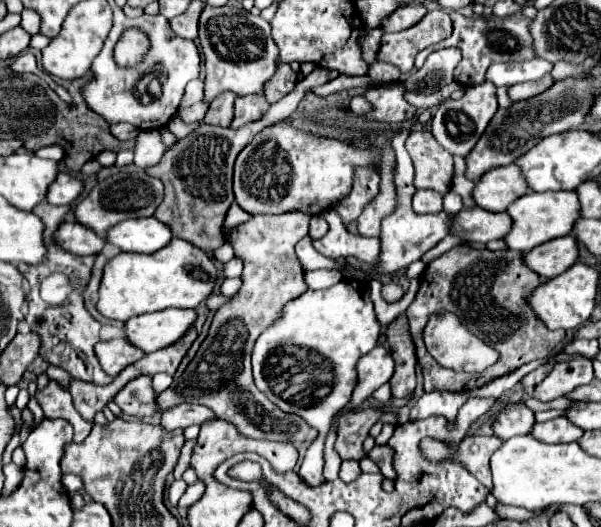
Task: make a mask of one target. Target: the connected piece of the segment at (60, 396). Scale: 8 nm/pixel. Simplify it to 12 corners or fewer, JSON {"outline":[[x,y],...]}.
{"outline":[[49,380],[35,398],[45,418],[73,426],[73,442],[91,432],[77,414],[69,390]]}

